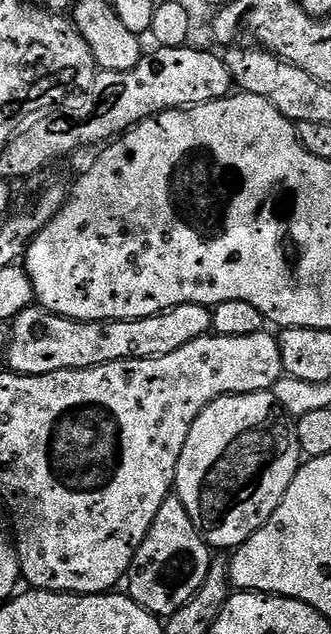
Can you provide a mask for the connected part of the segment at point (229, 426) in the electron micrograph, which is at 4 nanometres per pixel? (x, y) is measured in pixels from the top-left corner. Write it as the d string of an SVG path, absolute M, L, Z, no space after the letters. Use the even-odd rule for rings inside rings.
M274 393L229 394L213 400L193 420L181 460L177 460L173 490L207 545L231 552L277 512L300 465L299 441Z

